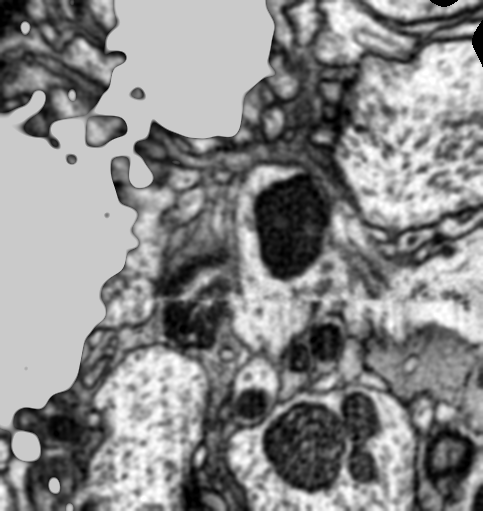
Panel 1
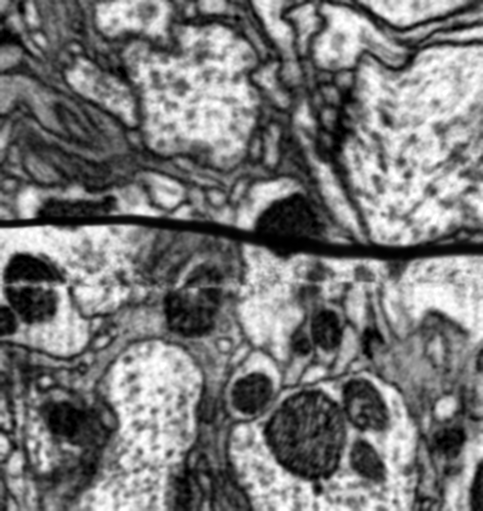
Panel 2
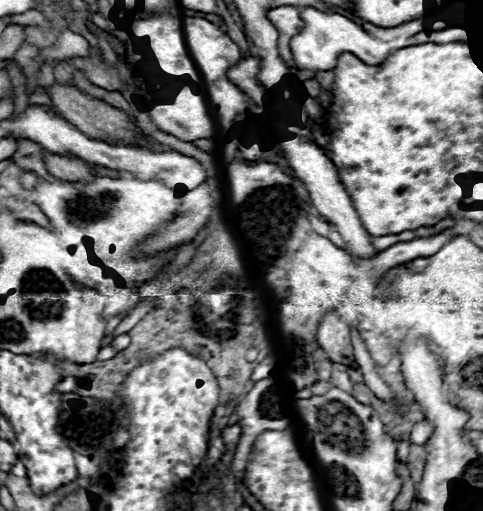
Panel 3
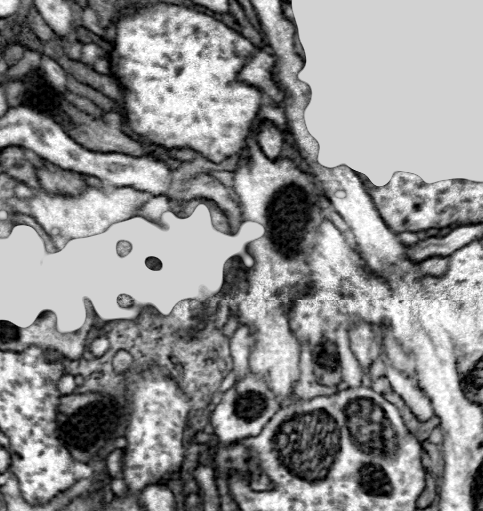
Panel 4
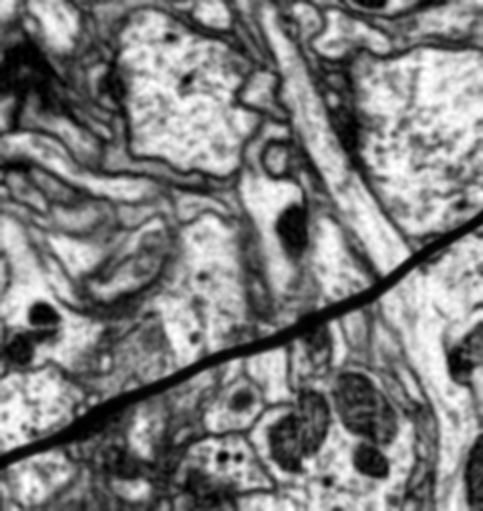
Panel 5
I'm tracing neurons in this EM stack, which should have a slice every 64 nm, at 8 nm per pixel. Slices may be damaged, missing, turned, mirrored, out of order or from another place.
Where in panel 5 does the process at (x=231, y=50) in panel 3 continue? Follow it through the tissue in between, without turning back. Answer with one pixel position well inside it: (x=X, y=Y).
(x=178, y=89)

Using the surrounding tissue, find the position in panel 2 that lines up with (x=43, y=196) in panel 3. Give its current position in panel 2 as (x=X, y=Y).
(x=29, y=209)

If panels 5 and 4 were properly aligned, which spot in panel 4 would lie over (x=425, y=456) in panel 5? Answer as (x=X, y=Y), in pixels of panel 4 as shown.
(x=433, y=477)

